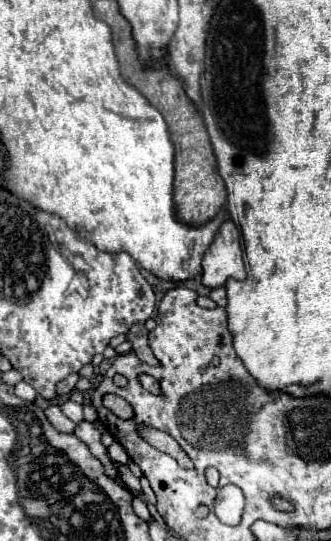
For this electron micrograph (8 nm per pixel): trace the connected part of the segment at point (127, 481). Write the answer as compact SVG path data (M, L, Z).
M116 465L116 467L120 469L120 475L122 475L122 481L124 481L124 485L126 485L128 489L132 489L132 491L138 491L138 493L142 493L142 487L140 487L140 481L138 481L138 477L134 477L126 465Z

